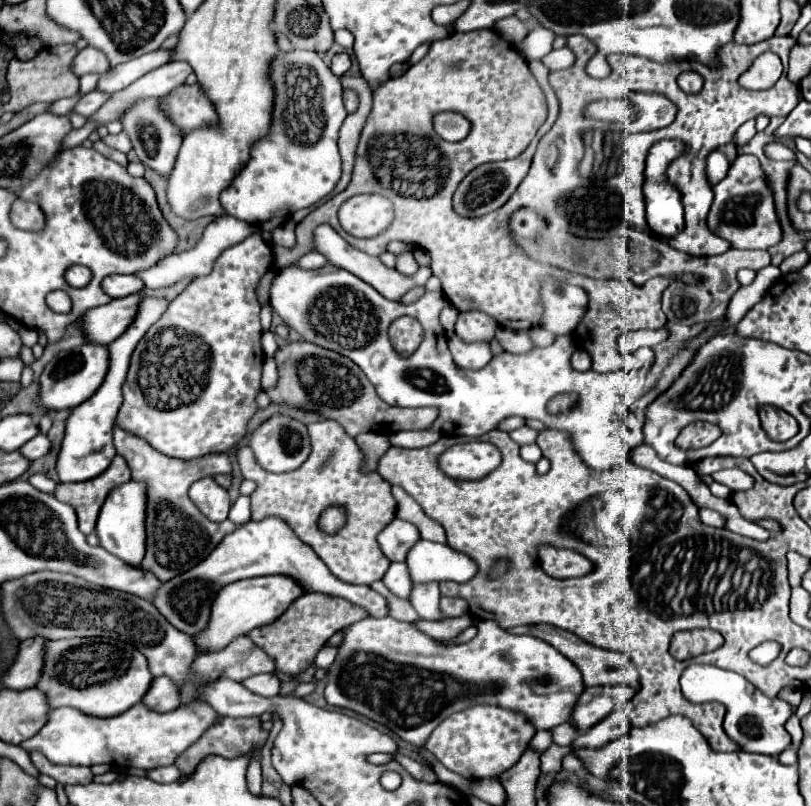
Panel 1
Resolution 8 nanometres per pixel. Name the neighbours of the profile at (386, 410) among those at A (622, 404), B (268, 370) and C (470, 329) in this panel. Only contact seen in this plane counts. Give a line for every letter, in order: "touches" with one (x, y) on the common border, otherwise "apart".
A: touches (372, 383)
B: touches (277, 374)
C: apart

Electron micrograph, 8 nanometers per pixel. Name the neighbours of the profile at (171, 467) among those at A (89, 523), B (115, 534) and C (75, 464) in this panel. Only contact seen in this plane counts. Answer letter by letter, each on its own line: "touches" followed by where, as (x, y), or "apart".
A: touches (126, 463)
B: touches (146, 515)
C: touches (113, 440)

